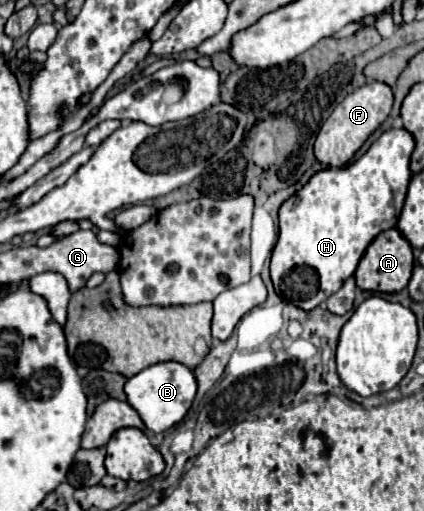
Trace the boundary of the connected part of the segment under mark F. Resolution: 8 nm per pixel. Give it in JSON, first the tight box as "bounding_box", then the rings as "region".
{"bounding_box":[313,81,393,167],"region":[[[371,81],[371,83],[365,83],[363,87],[355,89],[353,93],[349,93],[335,107],[335,111],[329,115],[329,119],[323,123],[323,127],[315,139],[315,145],[313,145],[315,159],[327,167],[347,165],[353,159],[353,155],[357,153],[357,149],[365,143],[365,139],[387,119],[391,107],[393,107],[393,91],[387,83]]]}

